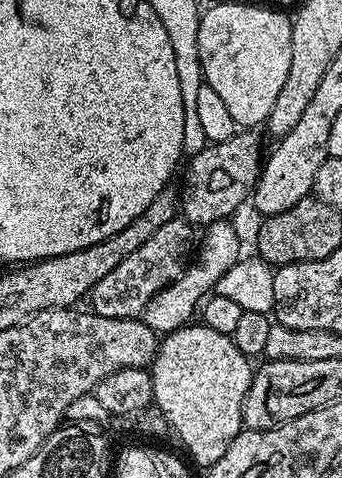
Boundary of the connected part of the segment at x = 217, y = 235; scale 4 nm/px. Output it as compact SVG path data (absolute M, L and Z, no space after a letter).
M225 220L214 221L206 226L197 245L197 256L188 264L187 270L169 287L165 287L157 295L153 295L153 299L149 299L141 319L154 333L166 335L188 324L194 318L191 316L194 313L196 316L201 302L214 290L215 284L225 271L229 271L240 259L239 233L231 224L230 220Z

